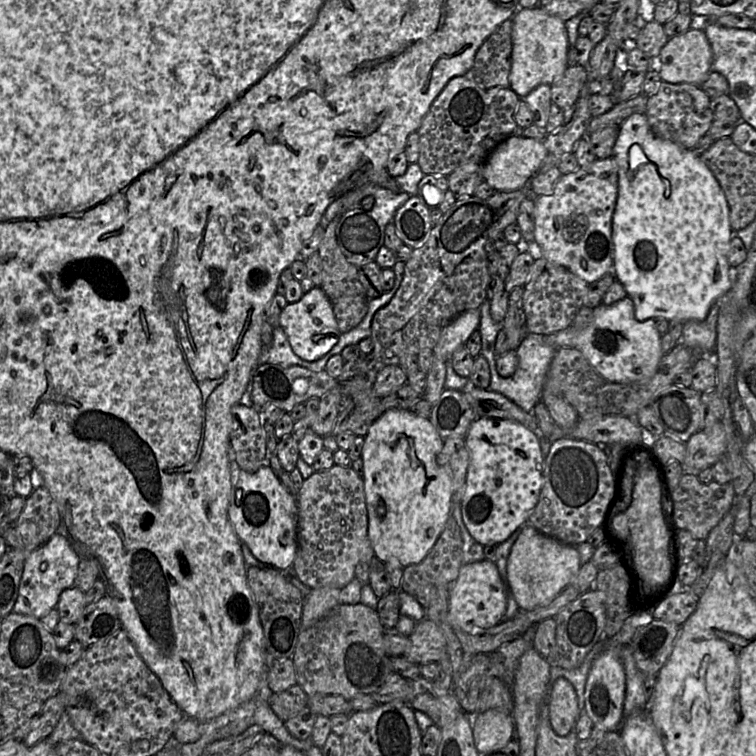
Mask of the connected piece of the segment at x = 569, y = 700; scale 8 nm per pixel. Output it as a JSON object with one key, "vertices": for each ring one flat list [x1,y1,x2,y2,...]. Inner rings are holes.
{"vertices":[[563,677,558,678,551,687,549,713,552,728,561,737,570,733,580,716,575,689]]}

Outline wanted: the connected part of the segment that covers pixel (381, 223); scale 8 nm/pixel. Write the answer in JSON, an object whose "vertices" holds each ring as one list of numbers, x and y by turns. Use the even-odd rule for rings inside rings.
{"vertices":[[418,162,409,163,406,172,402,176,395,178,402,192,396,193,372,183,367,183,359,189,348,191,345,196,338,197,327,207,319,225,326,228,329,222,339,218,336,226,337,244,347,261,357,268,361,268,371,261,375,261,379,249,384,245,387,224,393,222,396,211,411,195,417,195,418,184,424,175],[368,195,372,195,375,198,375,203,370,210,365,210,361,207,360,202]]}

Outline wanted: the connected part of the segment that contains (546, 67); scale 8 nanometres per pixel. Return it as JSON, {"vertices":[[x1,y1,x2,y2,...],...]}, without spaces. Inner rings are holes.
{"vertices":[[541,6,519,8,512,15,510,88,522,99,541,84,553,84,568,66,568,35,565,21,546,13]]}

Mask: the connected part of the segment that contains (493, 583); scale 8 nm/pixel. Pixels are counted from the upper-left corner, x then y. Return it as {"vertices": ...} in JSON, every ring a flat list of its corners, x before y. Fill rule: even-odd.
{"vertices":[[482,560,463,564,449,593,449,622,469,635,477,634,503,621,506,609,507,592,496,563]]}

